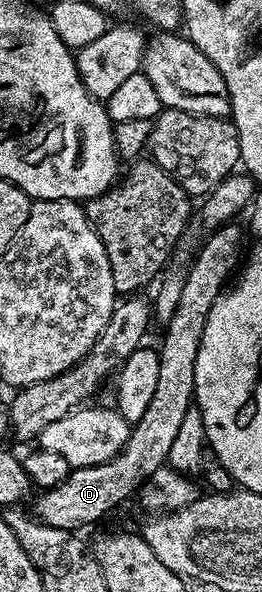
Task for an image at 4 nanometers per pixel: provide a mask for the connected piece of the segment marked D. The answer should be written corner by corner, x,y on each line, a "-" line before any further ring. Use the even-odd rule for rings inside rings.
235,221
223,224
198,244
196,251
199,252
191,267
186,268
185,286
181,289
177,309
162,328
163,344
157,347
161,369
153,398
141,421
132,426
131,436
122,452
101,465
76,467
61,485
48,491
40,490
33,499
34,514
40,522
66,531
81,531
81,528
109,514
114,507
121,506
130,495
132,498
148,477
165,466
181,420
193,405
197,353
201,349
201,337
205,337
209,309
213,309
213,301
223,294
229,280
236,274
245,251
243,231
237,224

